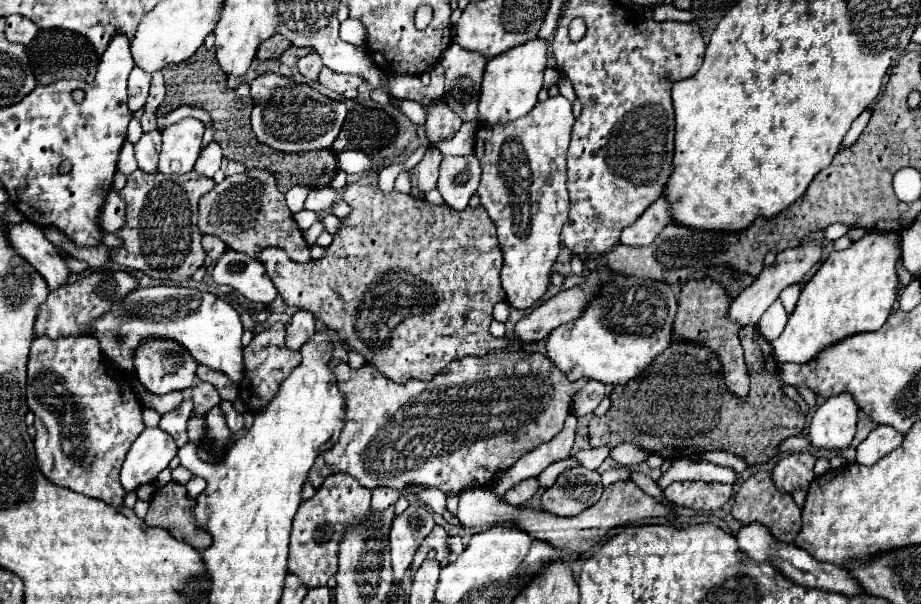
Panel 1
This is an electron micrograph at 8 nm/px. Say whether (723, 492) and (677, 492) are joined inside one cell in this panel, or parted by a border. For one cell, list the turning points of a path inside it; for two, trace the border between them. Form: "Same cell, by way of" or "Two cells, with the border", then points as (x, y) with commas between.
Same cell, by way of (702, 493), (682, 498)

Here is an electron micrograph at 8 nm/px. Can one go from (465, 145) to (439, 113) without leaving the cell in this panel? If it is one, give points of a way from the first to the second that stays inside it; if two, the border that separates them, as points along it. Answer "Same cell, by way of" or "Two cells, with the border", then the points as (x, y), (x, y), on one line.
Two cells, with the border (436, 146), (436, 143), (450, 140), (452, 139), (452, 137), (454, 137), (454, 135), (457, 135), (458, 131), (462, 128), (463, 122)

